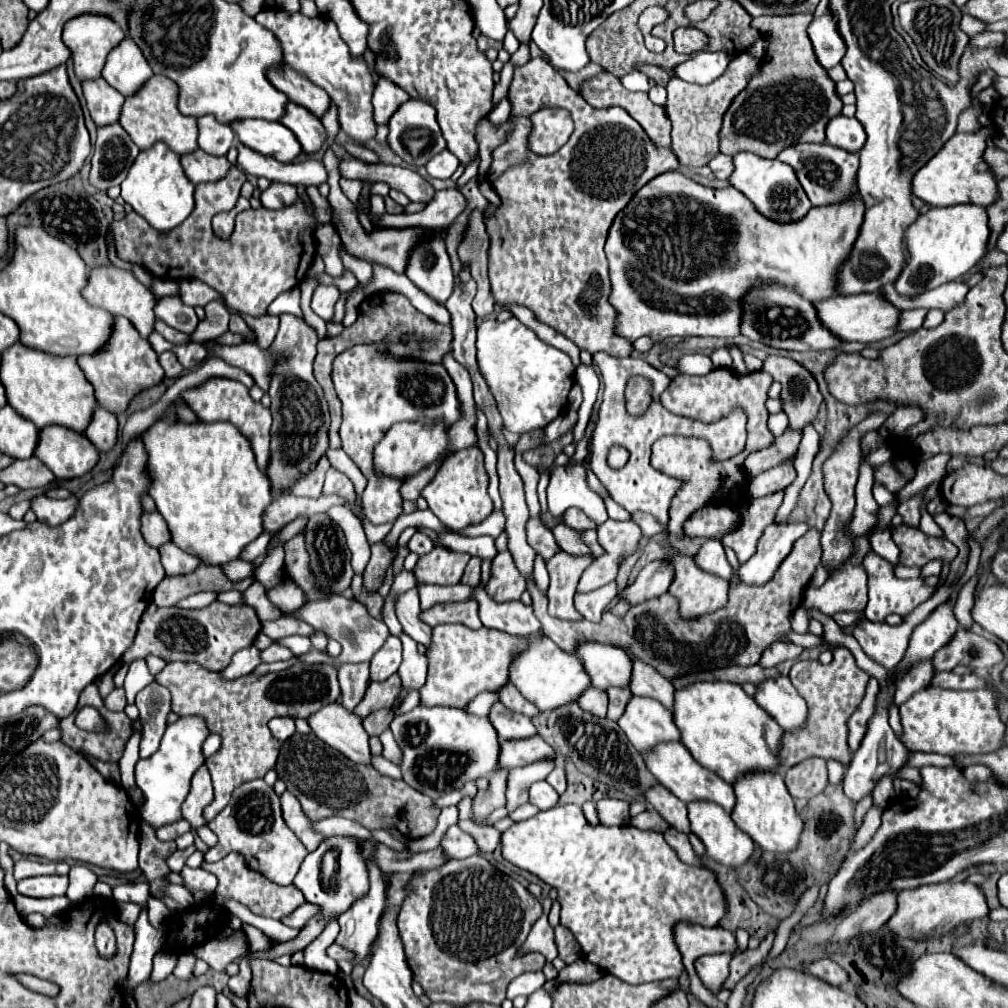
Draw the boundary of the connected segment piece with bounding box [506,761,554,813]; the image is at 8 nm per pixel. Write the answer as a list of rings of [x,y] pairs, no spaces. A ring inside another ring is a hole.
[[[540,761],[540,763],[512,769],[508,777],[508,789],[506,789],[506,799],[508,799],[506,809],[512,813],[520,805],[528,803],[528,787],[534,781],[542,781],[552,769],[554,769],[554,761]]]

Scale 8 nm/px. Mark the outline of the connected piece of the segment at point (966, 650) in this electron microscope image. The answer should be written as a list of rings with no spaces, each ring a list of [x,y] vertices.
[[[958,629],[948,645],[938,649],[932,657],[934,673],[952,671],[956,665],[966,665],[974,669],[986,669],[1004,661],[996,643],[986,641],[984,637]]]

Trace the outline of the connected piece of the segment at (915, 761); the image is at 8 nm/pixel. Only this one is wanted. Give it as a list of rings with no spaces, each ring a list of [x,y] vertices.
[[[910,751],[910,761],[908,765],[912,767],[924,767],[924,765],[956,765],[952,757],[948,755],[938,755],[938,753],[920,753],[920,751]]]

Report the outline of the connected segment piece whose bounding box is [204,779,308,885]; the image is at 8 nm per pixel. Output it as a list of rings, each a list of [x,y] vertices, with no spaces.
[[[264,779],[242,783],[234,793],[230,803],[208,823],[208,827],[216,833],[218,845],[208,849],[204,859],[218,861],[232,851],[238,851],[246,857],[246,863],[264,873],[278,885],[290,885],[294,873],[298,873],[308,851],[298,841],[298,837],[286,827],[280,811],[280,799],[272,787],[264,783]]]

